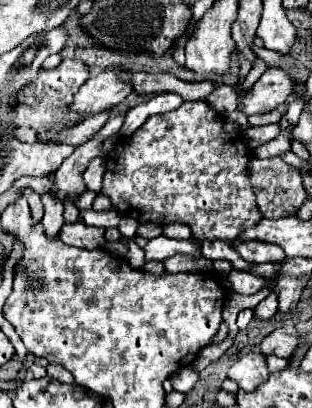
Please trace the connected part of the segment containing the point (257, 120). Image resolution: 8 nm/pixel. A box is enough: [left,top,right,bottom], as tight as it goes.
[248,102,288,127]

